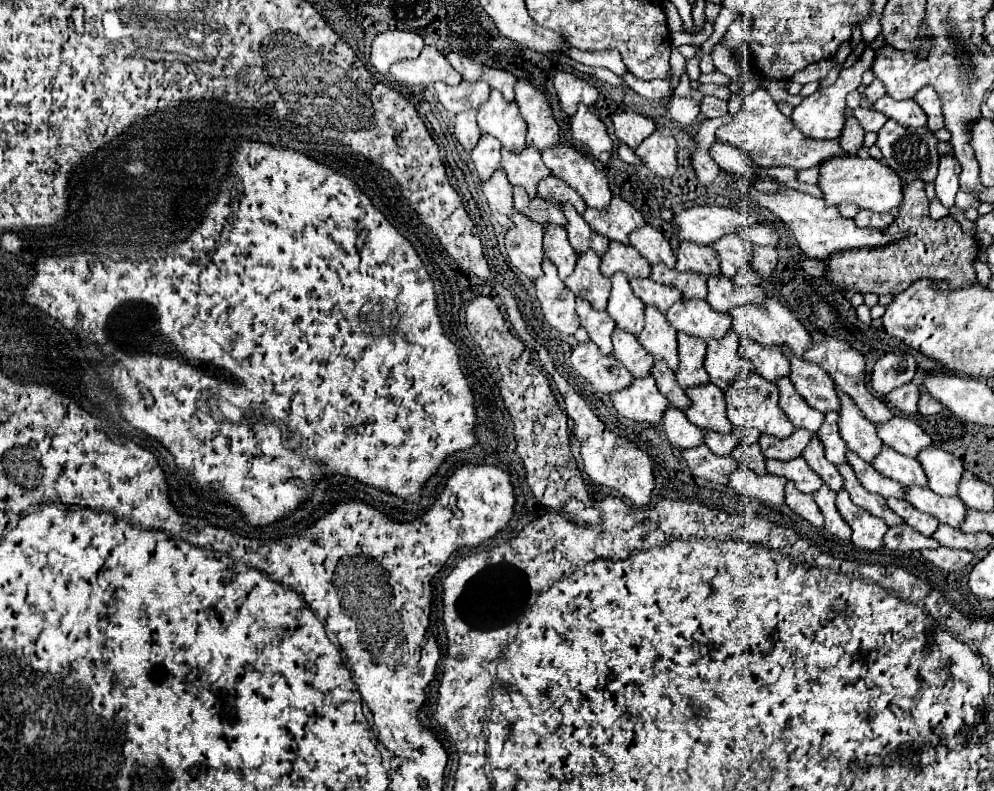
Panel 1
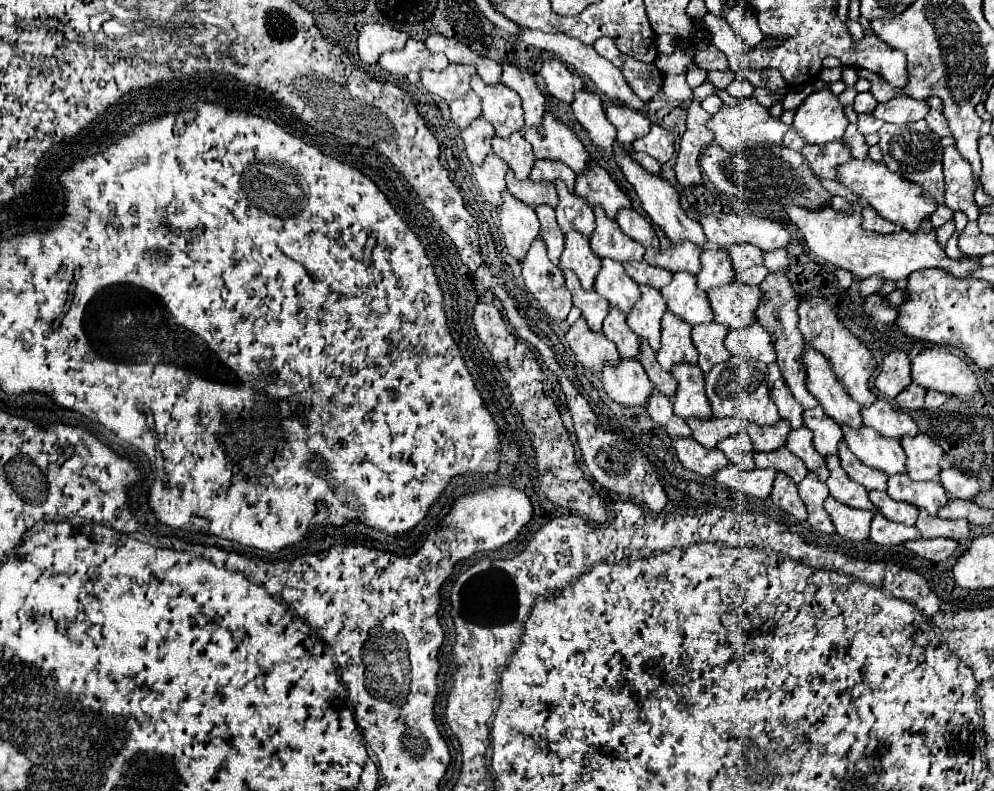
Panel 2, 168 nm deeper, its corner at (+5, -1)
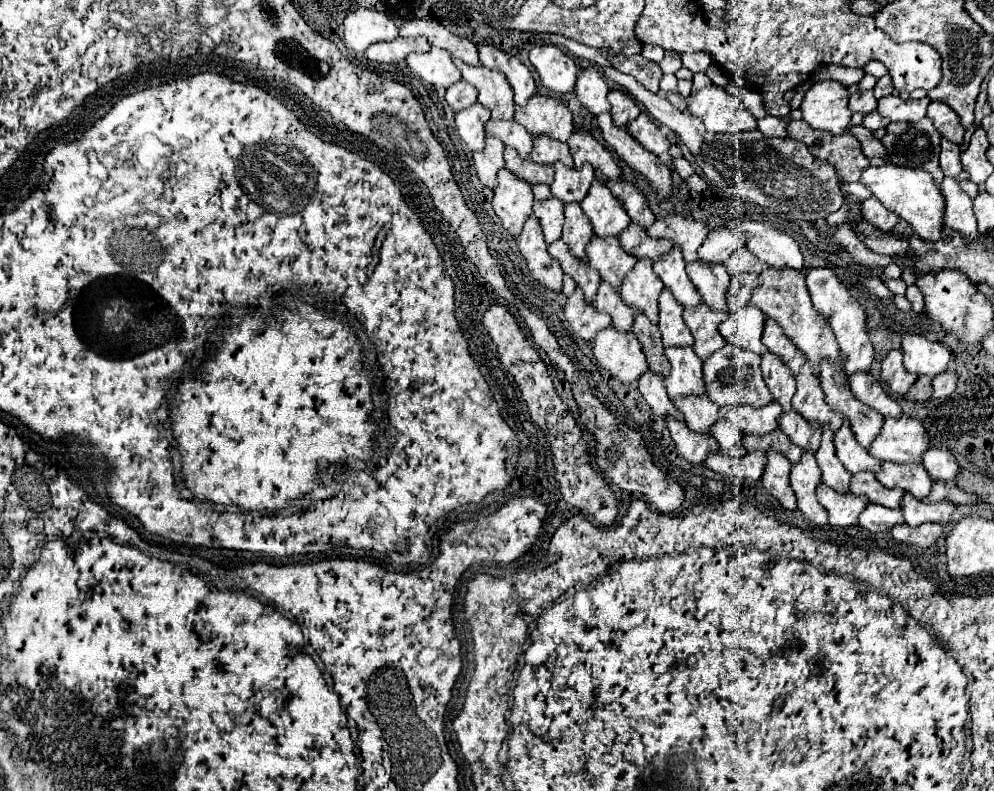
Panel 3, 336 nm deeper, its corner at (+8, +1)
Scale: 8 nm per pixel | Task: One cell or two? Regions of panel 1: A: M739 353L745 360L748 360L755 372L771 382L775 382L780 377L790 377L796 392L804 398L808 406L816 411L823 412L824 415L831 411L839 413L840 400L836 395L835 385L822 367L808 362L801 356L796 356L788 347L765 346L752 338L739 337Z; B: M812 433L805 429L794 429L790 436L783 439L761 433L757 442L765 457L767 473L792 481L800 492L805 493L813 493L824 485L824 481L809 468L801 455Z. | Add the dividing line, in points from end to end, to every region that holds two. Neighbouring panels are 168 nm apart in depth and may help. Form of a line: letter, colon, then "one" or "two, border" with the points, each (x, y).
A: two, border (781, 347), (780, 351), (788, 360), (789, 376)
B: two, border (801, 455), (785, 460), (765, 459)

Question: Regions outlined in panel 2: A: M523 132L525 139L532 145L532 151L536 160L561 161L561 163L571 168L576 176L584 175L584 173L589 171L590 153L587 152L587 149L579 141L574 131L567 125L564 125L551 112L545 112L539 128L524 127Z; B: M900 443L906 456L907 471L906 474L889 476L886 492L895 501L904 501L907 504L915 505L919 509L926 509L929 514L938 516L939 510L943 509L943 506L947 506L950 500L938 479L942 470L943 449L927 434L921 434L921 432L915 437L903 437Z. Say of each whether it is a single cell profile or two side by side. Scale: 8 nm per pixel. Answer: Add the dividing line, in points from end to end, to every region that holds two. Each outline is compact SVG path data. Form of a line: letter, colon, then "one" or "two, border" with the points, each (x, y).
A: one
B: two, border (905, 474), (913, 480), (936, 480), (938, 482)

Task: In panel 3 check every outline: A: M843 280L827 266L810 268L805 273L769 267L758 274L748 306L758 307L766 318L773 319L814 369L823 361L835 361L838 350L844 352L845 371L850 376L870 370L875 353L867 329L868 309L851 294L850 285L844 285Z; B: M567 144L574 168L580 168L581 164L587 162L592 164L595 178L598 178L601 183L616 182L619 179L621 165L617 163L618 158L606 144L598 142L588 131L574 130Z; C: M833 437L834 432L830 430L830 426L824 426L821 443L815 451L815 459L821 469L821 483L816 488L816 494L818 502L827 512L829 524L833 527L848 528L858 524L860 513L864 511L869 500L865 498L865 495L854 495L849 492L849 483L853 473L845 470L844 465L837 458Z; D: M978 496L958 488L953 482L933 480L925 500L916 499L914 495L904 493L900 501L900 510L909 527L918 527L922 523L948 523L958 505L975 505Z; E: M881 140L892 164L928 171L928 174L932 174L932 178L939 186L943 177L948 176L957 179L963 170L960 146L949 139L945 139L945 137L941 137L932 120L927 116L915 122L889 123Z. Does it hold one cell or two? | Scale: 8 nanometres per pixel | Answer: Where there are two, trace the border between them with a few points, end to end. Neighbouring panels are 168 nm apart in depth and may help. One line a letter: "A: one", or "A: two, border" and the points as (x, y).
A: two, border (804, 273), (804, 281), (812, 306), (828, 323), (839, 349)
B: one
C: two, border (821, 482), (840, 493), (849, 492)
D: two, border (924, 501), (933, 502), (943, 499), (957, 505)
E: two, border (941, 137), (938, 166), (945, 175)

